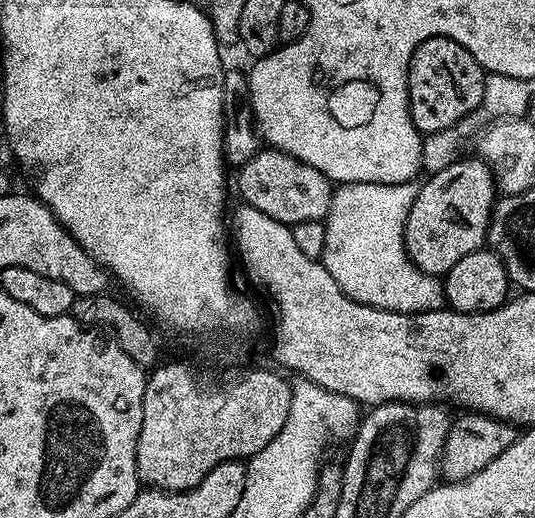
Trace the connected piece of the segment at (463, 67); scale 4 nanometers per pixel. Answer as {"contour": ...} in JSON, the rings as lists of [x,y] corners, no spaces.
{"contour":[[[438,35],[419,43],[409,64],[409,110],[422,135],[438,133],[458,125],[481,108],[487,74],[460,40]]]}

